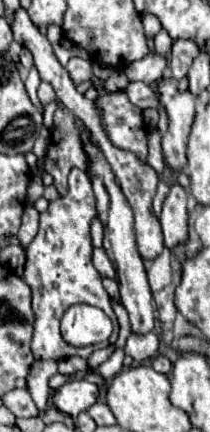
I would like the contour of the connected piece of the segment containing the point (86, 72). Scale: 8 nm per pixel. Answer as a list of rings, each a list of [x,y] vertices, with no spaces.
[[[71,57],[69,63],[67,63],[67,71],[69,71],[71,81],[73,81],[75,85],[79,85],[79,83],[83,83],[83,81],[91,81],[91,77],[93,77],[91,61],[81,59],[81,57]]]

